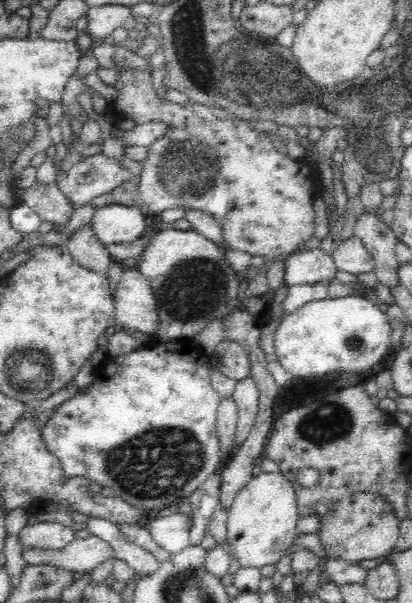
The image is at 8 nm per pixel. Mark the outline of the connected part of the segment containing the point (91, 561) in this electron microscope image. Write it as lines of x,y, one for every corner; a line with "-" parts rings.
100,537
74,538
63,549
24,547
23,559
27,565
51,565
69,571
89,572
107,561
115,559
113,548

